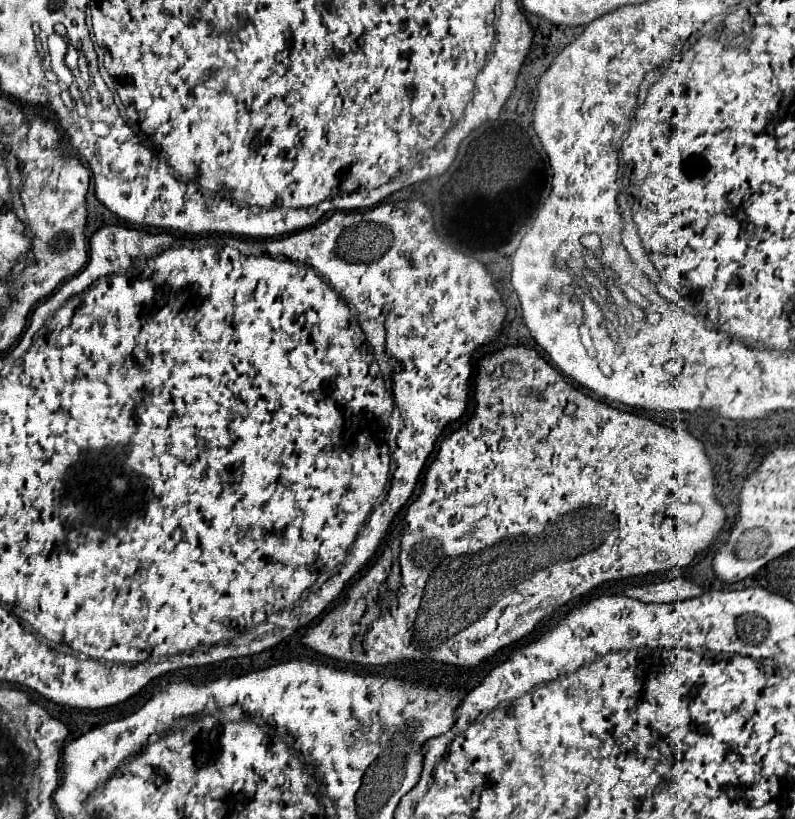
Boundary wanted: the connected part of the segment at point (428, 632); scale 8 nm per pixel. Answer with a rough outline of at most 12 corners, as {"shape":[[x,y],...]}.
{"shape":[[478,360],[304,646],[470,670],[726,524],[690,432]]}

